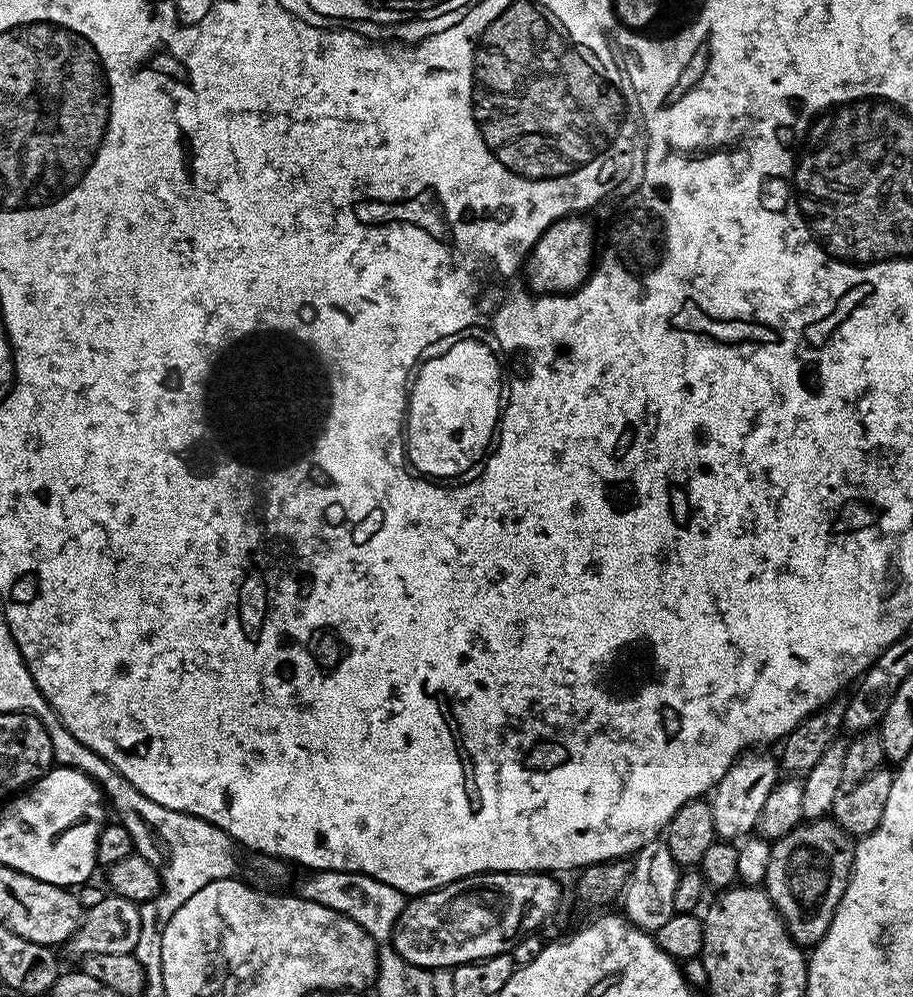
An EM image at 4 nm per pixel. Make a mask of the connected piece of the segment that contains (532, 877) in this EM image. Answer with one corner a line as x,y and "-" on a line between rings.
483,872
450,882
433,892
422,892
405,903
392,928
391,947
406,962
429,970
451,970
466,962
511,953
512,945
523,936
535,933
539,924
546,923
555,914
560,904
560,884
556,880
559,879
555,875
542,872

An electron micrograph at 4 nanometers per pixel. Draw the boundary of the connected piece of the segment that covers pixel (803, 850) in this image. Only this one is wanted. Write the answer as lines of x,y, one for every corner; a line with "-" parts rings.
825,818
801,822
790,834
775,841
770,850
770,866
766,866
766,878
763,887
769,898
776,903
780,917
788,927
792,941
801,946
814,946
830,930
830,922
838,910
838,902
842,902
848,880
852,876
852,863
856,857
857,841
842,830
835,820

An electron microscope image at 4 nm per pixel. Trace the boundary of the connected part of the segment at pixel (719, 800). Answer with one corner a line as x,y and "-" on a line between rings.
752,750
741,756
730,766
730,770
726,770
710,793
714,830
721,841
743,841
755,829
762,805
766,803
766,798
770,798
770,790
778,783
777,757
767,756
764,752
767,751

